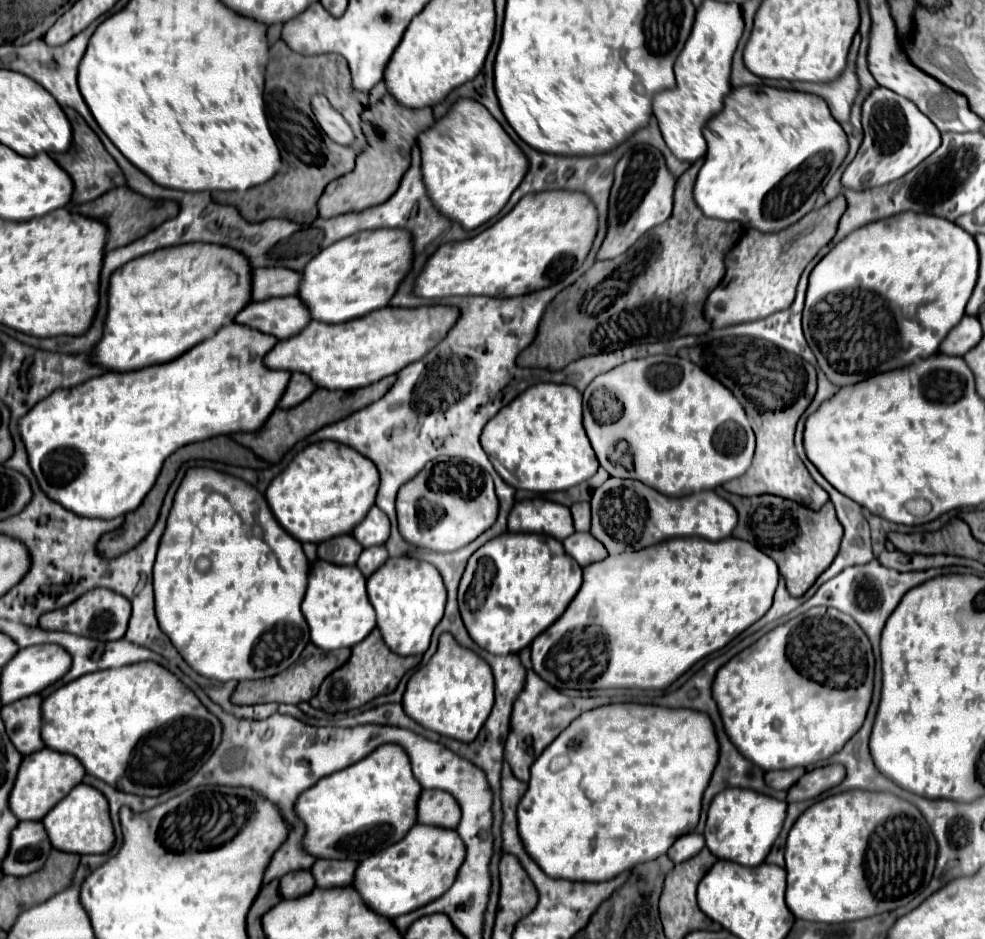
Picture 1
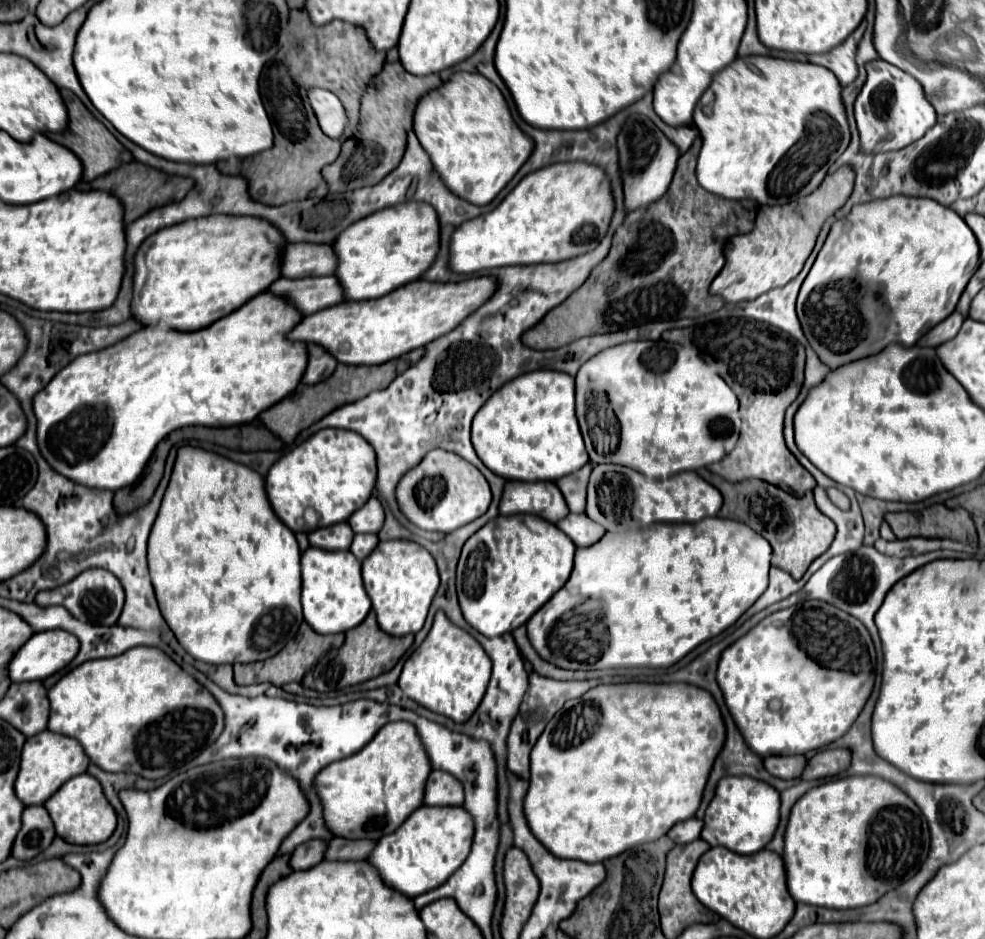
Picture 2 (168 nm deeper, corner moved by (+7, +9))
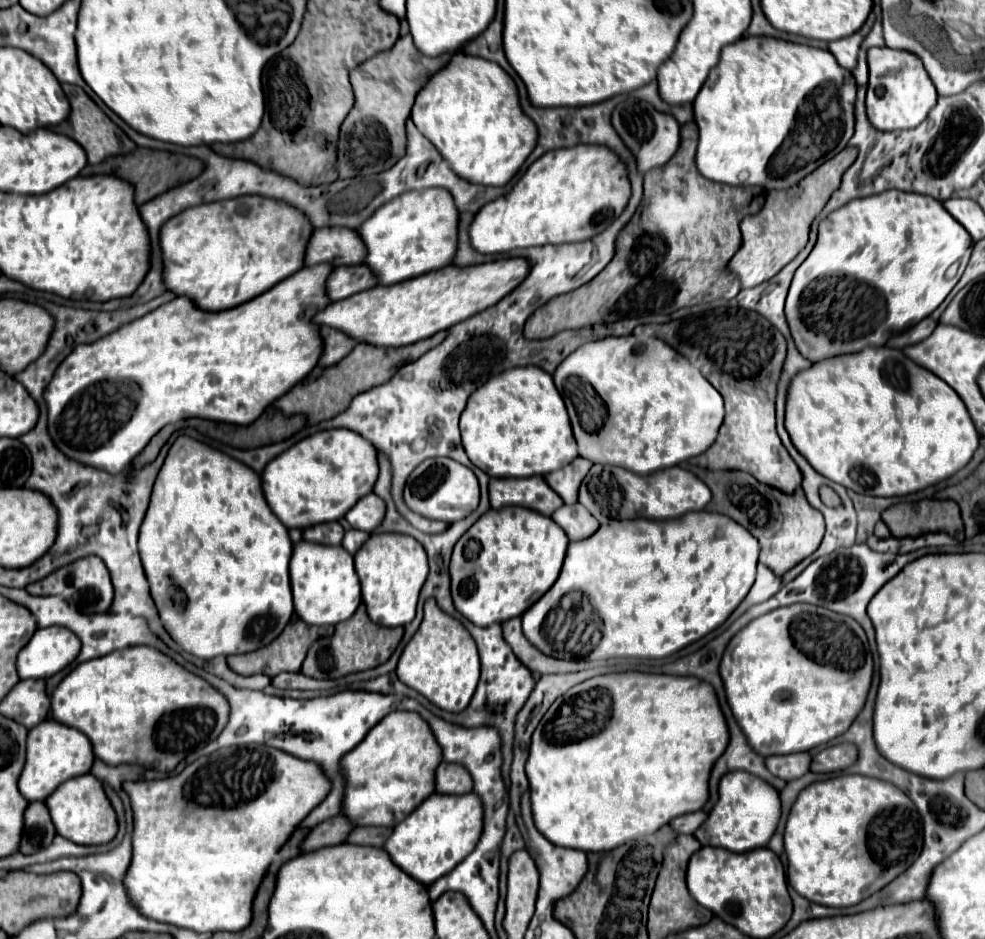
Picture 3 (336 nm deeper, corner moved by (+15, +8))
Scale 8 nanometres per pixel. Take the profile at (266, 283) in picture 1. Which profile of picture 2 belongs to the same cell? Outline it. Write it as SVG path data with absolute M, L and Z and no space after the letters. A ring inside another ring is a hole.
M293 243L283 247L281 277L287 279L323 277L323 275L331 275L333 267L335 267L335 257L329 245Z

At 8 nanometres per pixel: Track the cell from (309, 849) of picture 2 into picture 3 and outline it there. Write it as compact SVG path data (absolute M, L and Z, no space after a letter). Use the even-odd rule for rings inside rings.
M337 814L325 822L321 822L319 826L315 826L311 830L311 834L303 840L303 852L311 852L323 846L335 846L339 842L343 842L349 836L349 830L353 830L353 822L345 822L343 814Z

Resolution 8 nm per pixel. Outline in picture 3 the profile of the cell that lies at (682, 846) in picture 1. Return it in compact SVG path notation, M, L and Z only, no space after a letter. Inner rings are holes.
M699 810L699 812L685 814L685 816L677 816L677 818L671 822L671 826L675 824L675 830L681 832L681 834L693 834L693 832L703 824L705 818L707 818L707 814L705 814L703 810Z

